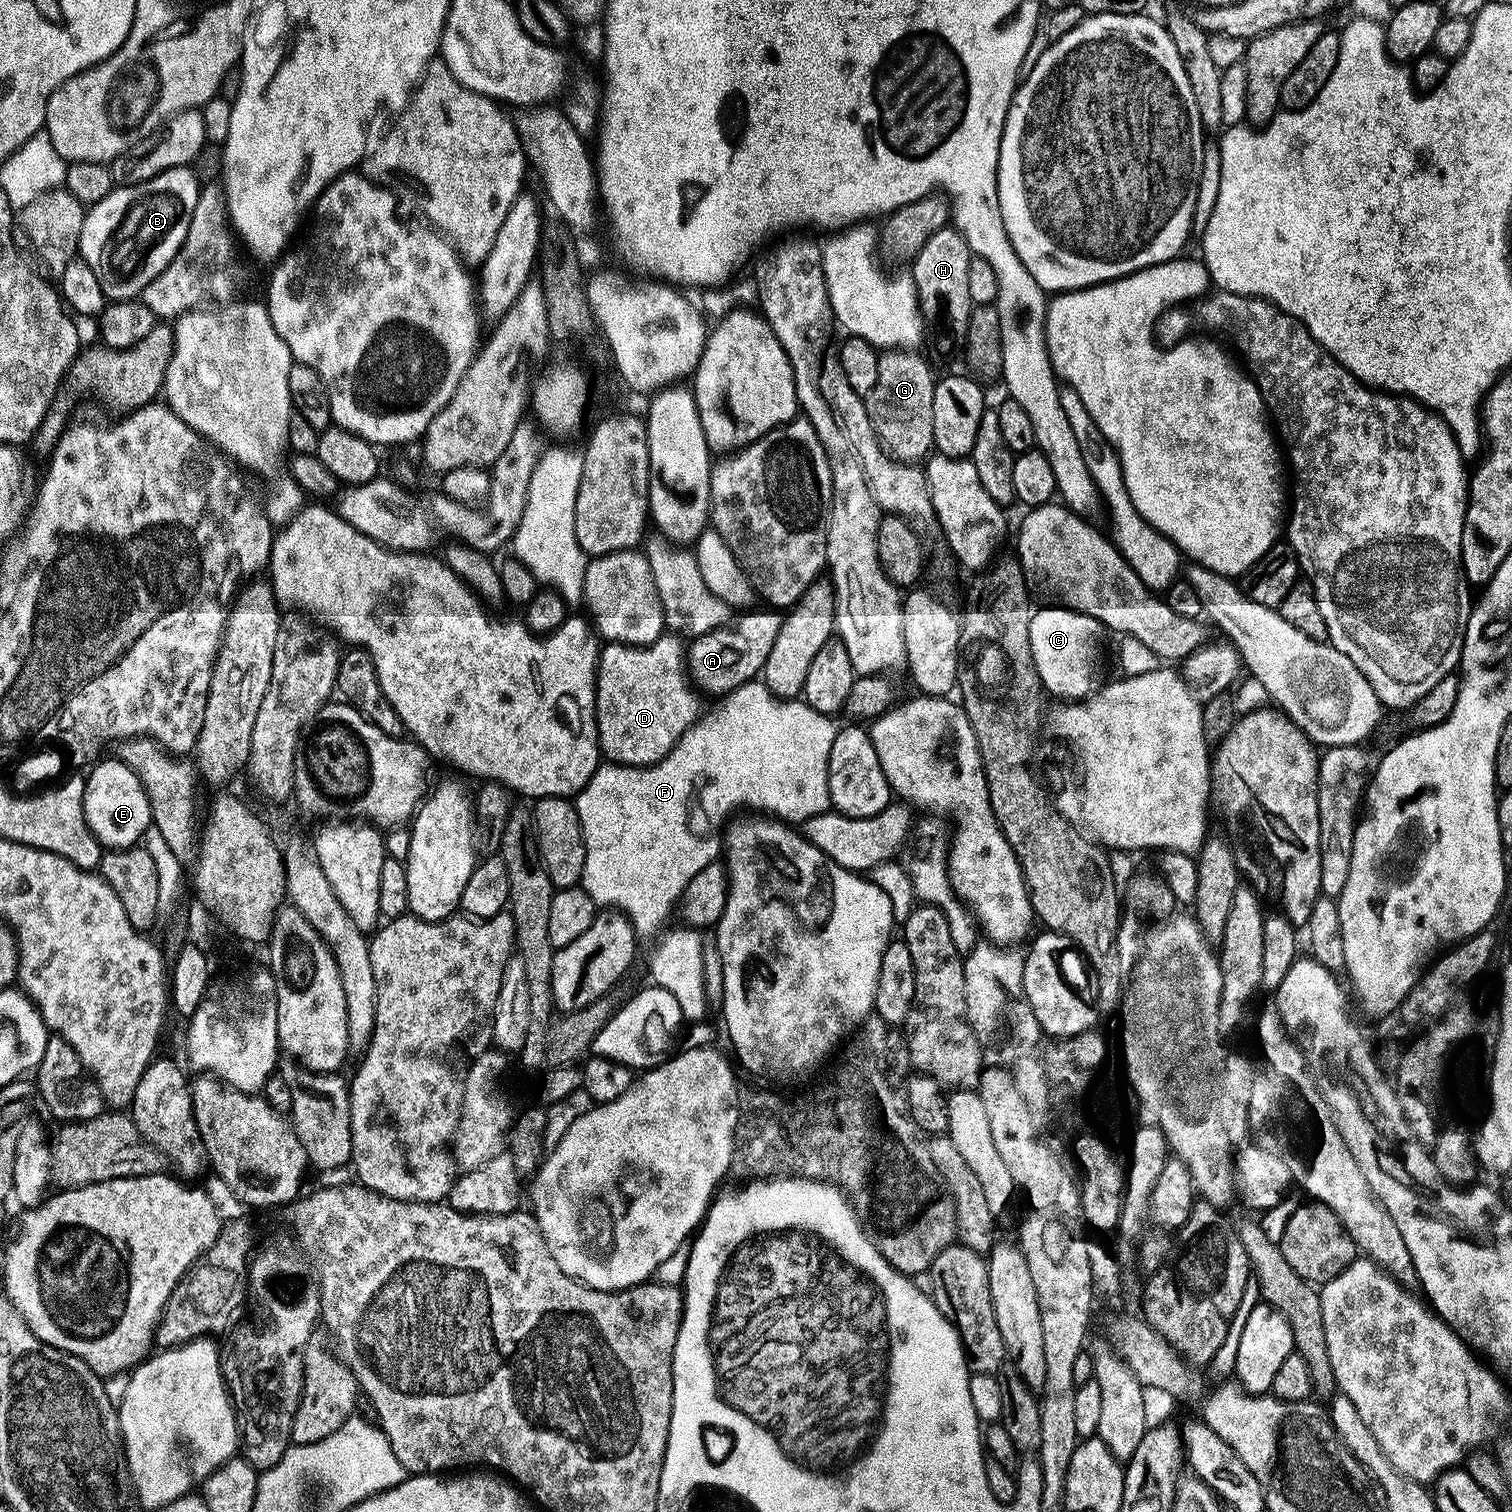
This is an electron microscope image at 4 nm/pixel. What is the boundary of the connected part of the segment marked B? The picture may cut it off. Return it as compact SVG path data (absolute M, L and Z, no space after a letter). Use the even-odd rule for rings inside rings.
M191 167L171 168L141 184L113 187L106 198L85 211L78 256L87 262L94 274L98 274L98 282L109 301L131 301L139 297L141 290L170 266L186 238L186 230L190 230L190 218L194 218L201 187L201 181Z

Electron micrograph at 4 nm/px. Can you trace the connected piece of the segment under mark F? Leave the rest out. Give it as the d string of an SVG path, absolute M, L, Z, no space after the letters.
M759 679L738 686L738 690L728 693L719 701L719 704L716 712L710 713L709 716L707 713L703 718L697 720L692 727L687 728L680 741L673 746L671 752L665 754L658 763L650 764L646 768L632 768L629 764L601 763L599 770L594 774L594 778L574 797L578 822L582 826L582 838L586 846L582 886L588 891L590 898L594 898L597 906L623 912L632 924L637 937L644 938L644 936L654 935L667 922L672 908L674 912L687 883L703 867L710 866L718 860L722 852L722 833L729 823L730 817L736 814L731 814L731 812L736 812L739 808L744 807L757 808L760 811L757 813L767 814L781 822L796 822L792 820L803 822L829 811L828 759L830 758L830 746L834 746L834 738L838 731L837 725L832 725L834 723L833 717L821 715L820 712L805 704L803 699L800 698L779 700Z

